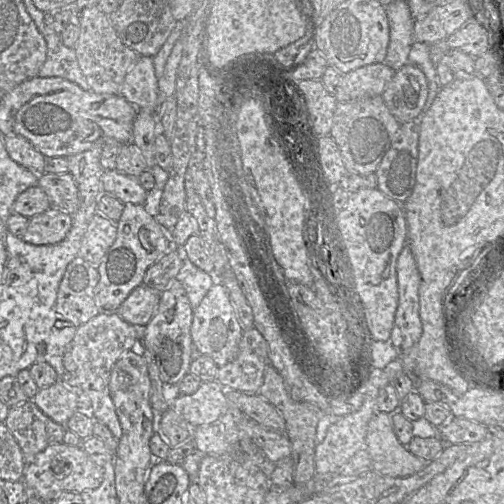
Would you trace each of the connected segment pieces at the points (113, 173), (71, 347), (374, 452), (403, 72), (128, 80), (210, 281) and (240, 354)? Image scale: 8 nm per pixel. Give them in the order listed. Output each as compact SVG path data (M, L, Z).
M117 169L103 170L101 175L104 192L124 204L145 204L148 202L148 191L142 187L138 178L121 173Z
M100 312L86 323L77 327L73 340L65 347L63 366L79 381L79 389L91 400L94 419L105 424L113 436L122 437L122 427L110 395L110 374L114 364L125 352L140 345L140 331L126 322L116 312Z
M376 412L371 418L366 434L365 449L370 455L373 471L385 476L411 476L421 471L430 462L413 455L407 446L399 442L394 432L391 415L385 412Z
M407 63L395 71L381 96L401 124L412 121L419 116L427 100L427 78L417 65Z
M139 57L128 71L120 95L138 110L157 111L158 79L155 76L153 57Z
M184 257L183 265L175 279L182 283L193 310L216 282L215 275L201 270L187 257Z
M255 327L249 328L243 331L235 358L219 367L216 380L225 388L258 394L269 364L269 347L265 338Z

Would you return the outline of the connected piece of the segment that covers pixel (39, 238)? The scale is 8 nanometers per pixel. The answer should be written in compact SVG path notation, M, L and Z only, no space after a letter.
M55 207L29 218L21 237L33 245L53 245L61 242L72 226L72 215Z

